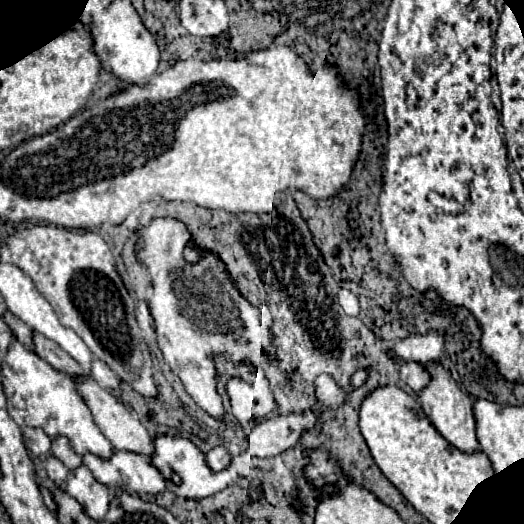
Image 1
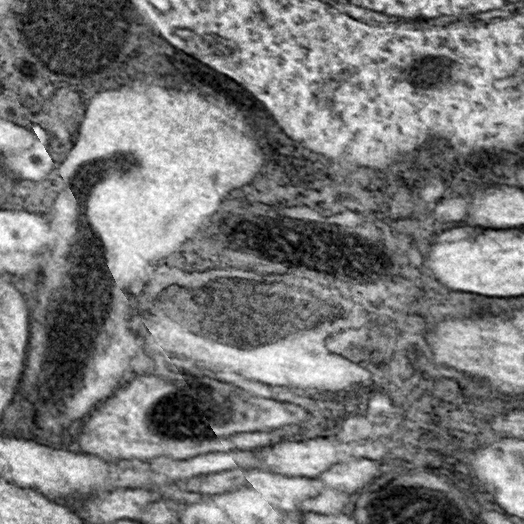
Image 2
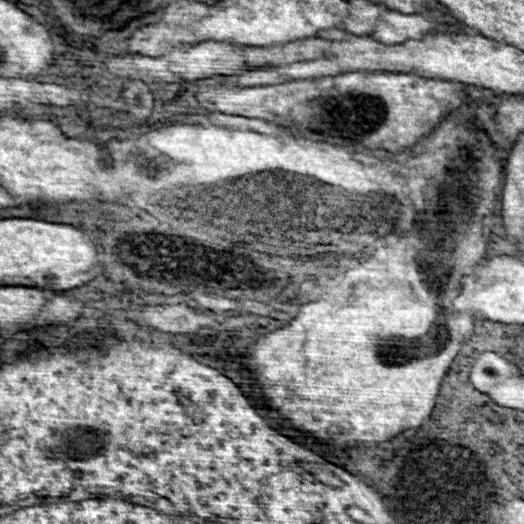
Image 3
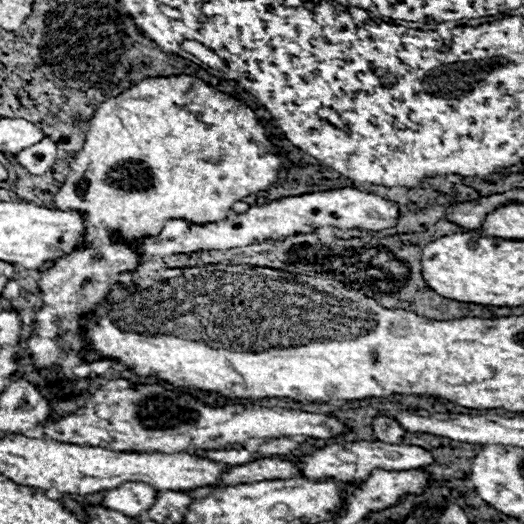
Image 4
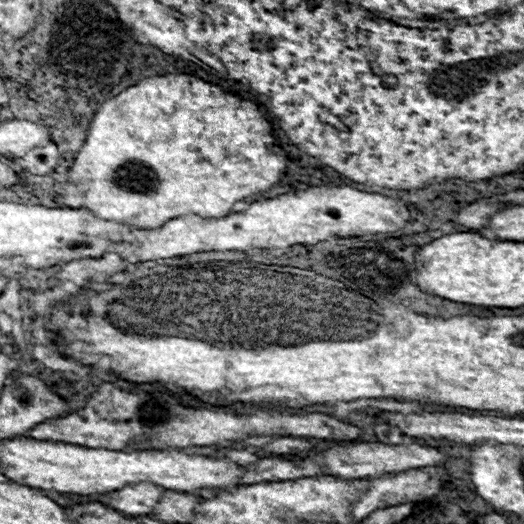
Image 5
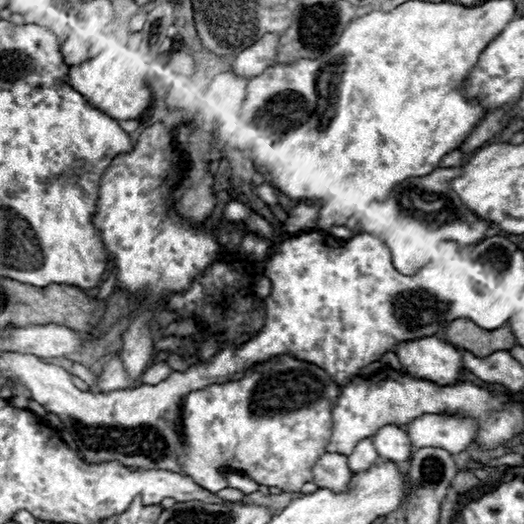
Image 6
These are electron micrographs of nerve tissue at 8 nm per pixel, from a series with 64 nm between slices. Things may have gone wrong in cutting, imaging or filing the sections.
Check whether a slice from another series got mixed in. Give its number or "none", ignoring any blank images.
6

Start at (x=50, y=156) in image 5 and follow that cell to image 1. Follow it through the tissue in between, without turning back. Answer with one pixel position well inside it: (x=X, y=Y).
(x=203, y=16)

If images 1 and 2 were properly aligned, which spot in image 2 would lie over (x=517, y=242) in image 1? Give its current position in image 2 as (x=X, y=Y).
(x=403, y=48)

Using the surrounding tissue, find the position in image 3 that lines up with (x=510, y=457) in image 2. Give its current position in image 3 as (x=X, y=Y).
(x=10, y=58)

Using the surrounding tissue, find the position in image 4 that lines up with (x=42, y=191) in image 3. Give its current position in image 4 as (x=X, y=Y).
(x=482, y=332)

